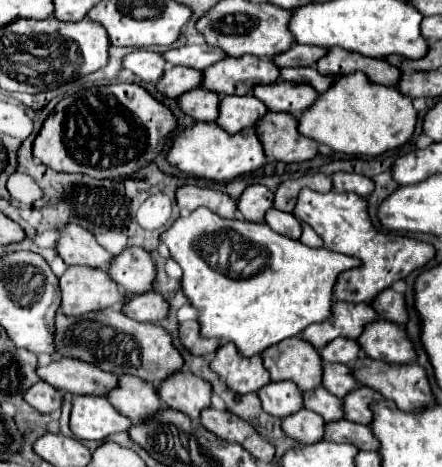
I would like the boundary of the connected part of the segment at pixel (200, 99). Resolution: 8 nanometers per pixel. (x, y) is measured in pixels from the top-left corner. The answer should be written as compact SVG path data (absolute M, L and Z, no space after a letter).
M199 87L179 97L179 107L195 121L217 121L221 97L215 91Z

